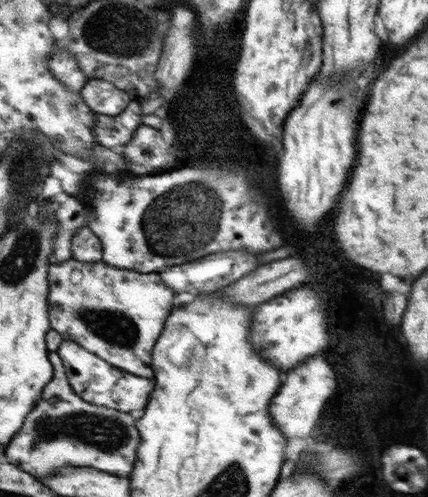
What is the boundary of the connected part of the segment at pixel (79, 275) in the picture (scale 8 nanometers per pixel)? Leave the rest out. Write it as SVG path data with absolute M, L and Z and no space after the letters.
M74 258L66 262L50 262L49 310L53 328L63 340L74 341L90 353L96 354L111 365L125 369L136 376L154 379L152 350L160 338L166 319L172 310L174 294L158 274L138 274L130 269L116 268L104 262L82 262Z

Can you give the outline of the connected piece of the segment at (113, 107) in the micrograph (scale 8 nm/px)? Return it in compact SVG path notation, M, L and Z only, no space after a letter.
M89 79L80 92L94 113L118 116L132 101L131 96L106 80Z

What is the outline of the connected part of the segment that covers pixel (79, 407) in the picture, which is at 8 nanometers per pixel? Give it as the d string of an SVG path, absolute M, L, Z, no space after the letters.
M56 351L50 352L50 361L53 362L53 378L46 384L45 390L41 393L42 398L29 412L18 435L6 447L6 460L36 478L53 475L58 469L69 466L96 468L99 471L129 478L134 464L137 463L137 448L141 442L137 420L129 413L90 404L84 398L79 398L70 387L64 365Z

